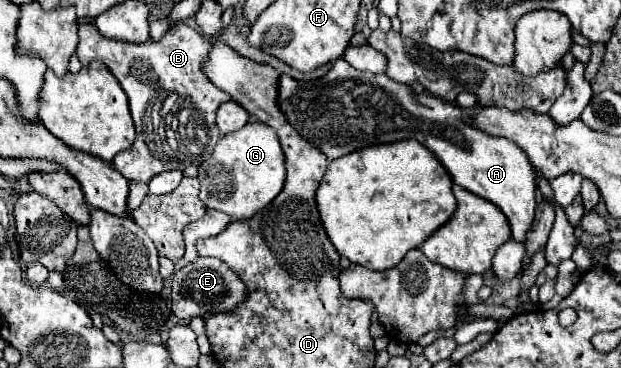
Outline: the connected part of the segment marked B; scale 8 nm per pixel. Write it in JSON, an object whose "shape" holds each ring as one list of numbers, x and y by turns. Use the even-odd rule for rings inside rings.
{"shape":[[80,23,78,35,80,43,76,53,80,63,88,65,90,61,102,61,118,79,130,101,130,113,136,125,136,141,128,151,116,155,114,169,122,173,128,181,150,183,152,177,160,175,162,171,184,171,190,165,200,167,200,163,210,157,218,143,216,111,222,103,230,99,230,95,216,89,214,83,202,71,214,37,206,37,196,29,188,27,186,23,178,23,158,41,148,39,144,43,108,39,100,35,96,25,92,23],[160,91,180,93,172,95,176,97,172,113,160,113,162,103,168,97,158,95],[174,115,176,129,172,125]]}

